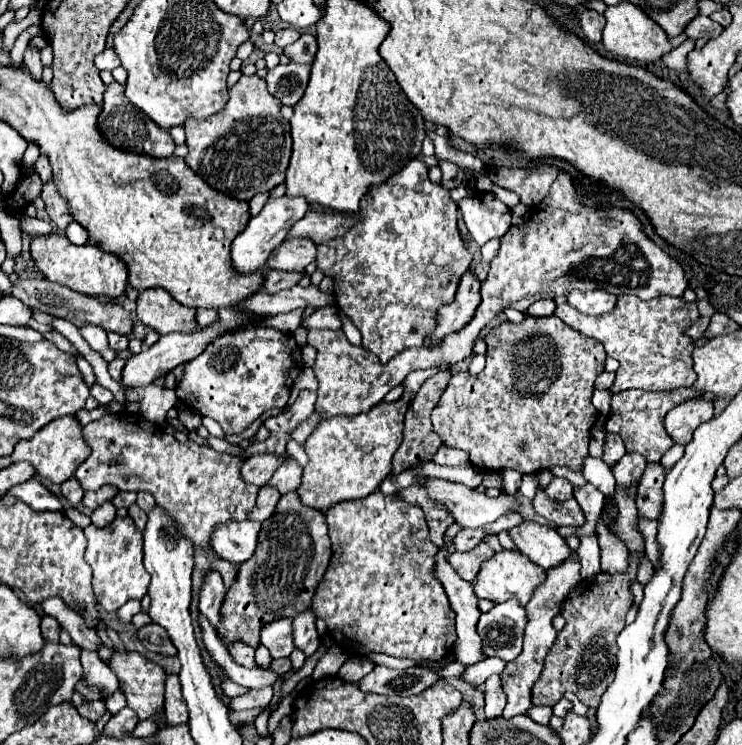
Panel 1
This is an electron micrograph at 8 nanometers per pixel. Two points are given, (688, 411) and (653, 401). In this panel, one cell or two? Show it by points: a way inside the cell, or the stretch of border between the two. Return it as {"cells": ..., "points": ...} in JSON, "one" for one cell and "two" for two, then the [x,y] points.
{"cells":"two","points":[[676,443],[667,434],[664,425],[667,412],[687,400],[699,398]]}

